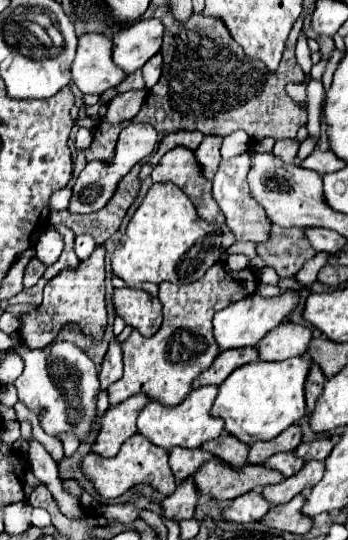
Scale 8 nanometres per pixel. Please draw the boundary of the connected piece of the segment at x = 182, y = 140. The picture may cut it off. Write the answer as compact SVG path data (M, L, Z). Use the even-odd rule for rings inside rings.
M174 132L174 134L168 134L168 136L164 136L162 138L162 142L158 144L158 150L148 158L148 164L152 164L152 166L156 166L158 164L158 160L168 152L168 150L172 150L172 148L176 148L176 146L184 146L184 148L188 148L188 150L196 150L198 146L200 146L200 142L202 142L202 134L200 132Z

